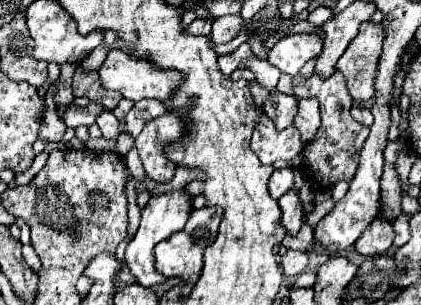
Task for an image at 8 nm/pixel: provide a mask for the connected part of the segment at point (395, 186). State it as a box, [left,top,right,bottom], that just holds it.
[381,165,403,221]

